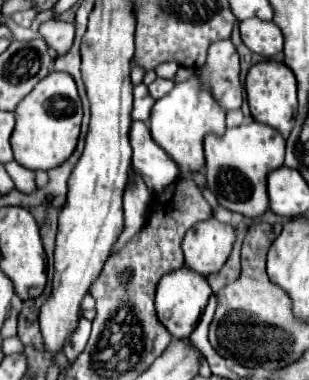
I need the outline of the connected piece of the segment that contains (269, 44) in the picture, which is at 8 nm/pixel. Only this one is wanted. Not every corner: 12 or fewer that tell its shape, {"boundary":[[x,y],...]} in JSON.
{"boundary":[[272,21],[240,23],[244,45],[262,57],[282,51],[282,31]]}

